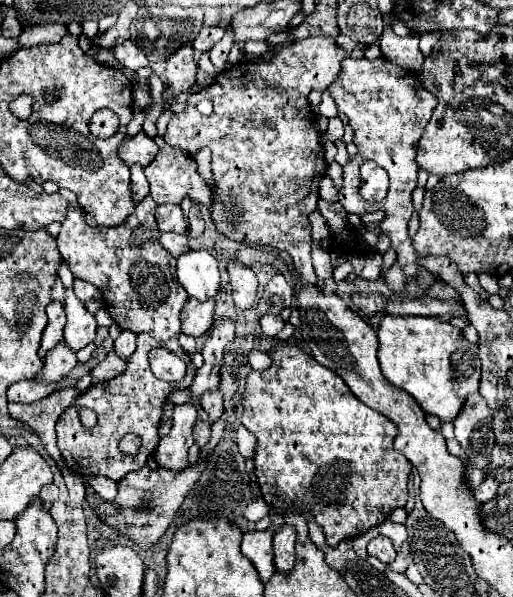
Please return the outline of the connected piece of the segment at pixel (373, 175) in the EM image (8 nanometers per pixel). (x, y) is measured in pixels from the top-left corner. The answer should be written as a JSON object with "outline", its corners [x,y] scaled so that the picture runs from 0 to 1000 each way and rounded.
{"outline":[[[729,270],[706,273],[706,330],[725,340],[741,340],[756,323],[756,290]]]}

